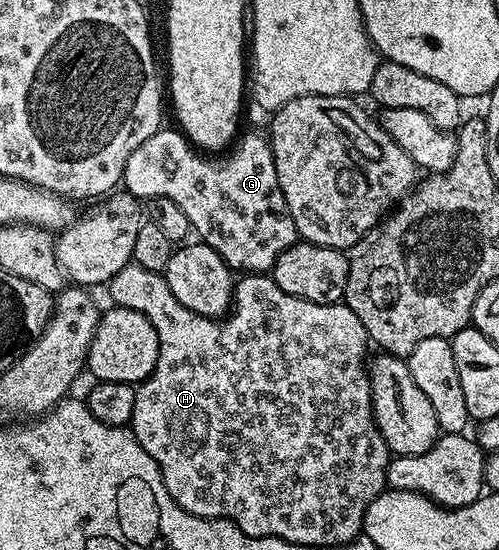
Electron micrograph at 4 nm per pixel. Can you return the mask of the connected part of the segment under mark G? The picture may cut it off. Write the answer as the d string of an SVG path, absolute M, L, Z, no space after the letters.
M165 126L156 132L151 140L136 148L131 158L127 158L124 179L127 184L129 180L128 192L140 197L142 201L148 202L157 196L171 198L171 202L175 202L175 206L179 206L179 210L187 214L187 222L196 239L211 246L211 250L215 250L215 254L223 258L229 269L238 273L268 273L275 266L279 254L298 243L297 227L287 210L287 202L279 186L279 174L275 174L275 158L268 135L261 133L260 136L257 132L249 132L246 136L245 133L238 135L228 150L212 158L206 158L180 131L172 132Z

